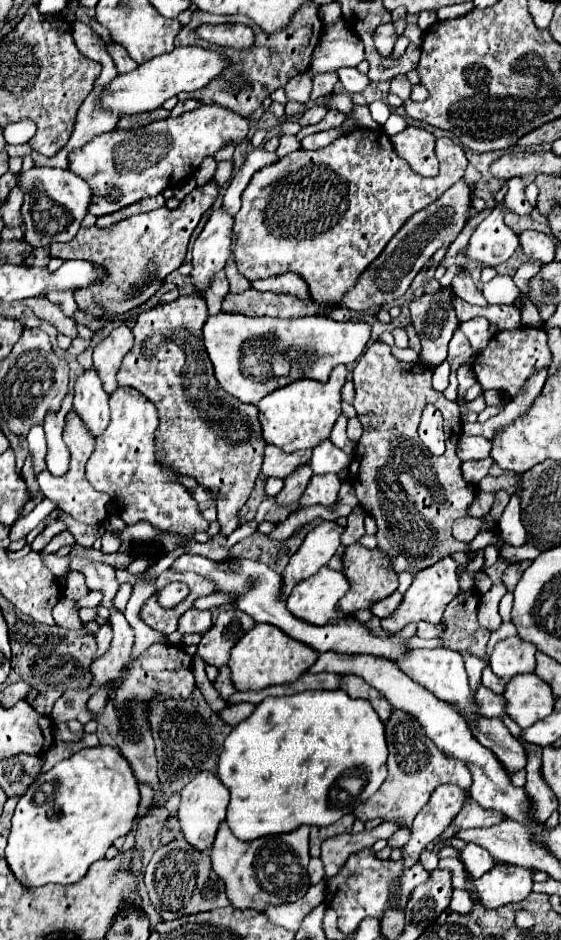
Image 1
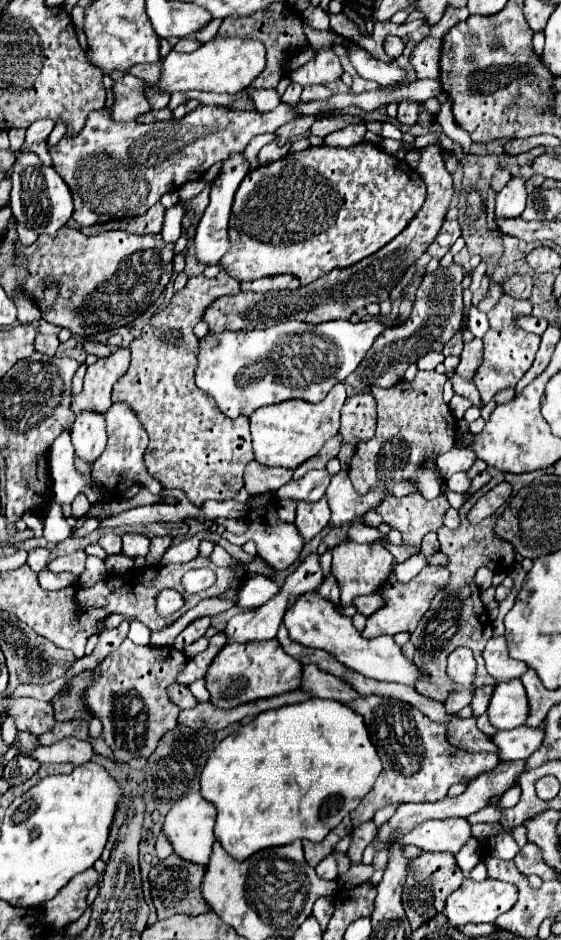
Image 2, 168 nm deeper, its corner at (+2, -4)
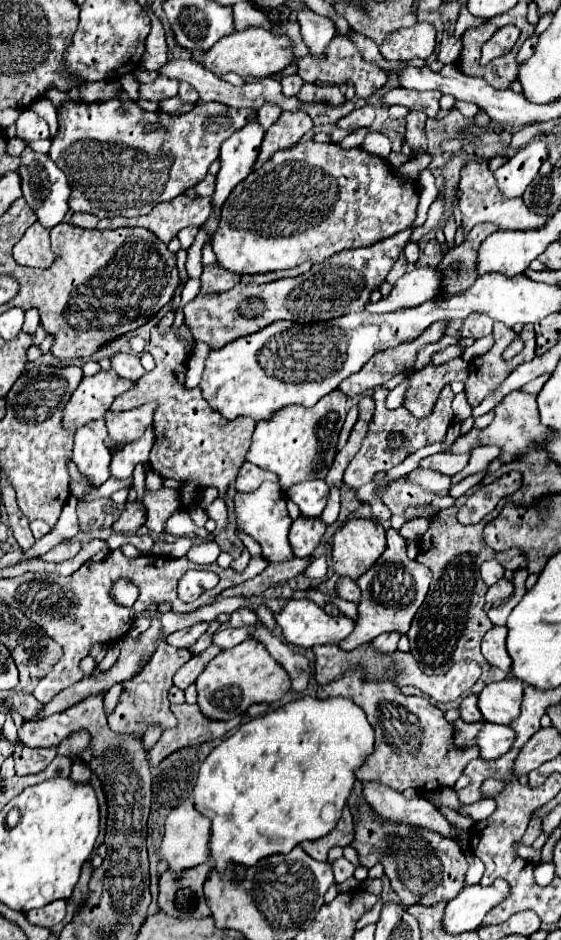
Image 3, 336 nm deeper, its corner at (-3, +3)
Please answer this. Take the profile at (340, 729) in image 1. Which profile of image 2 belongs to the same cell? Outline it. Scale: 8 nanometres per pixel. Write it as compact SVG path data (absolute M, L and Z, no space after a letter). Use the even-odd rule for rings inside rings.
M307 699L257 715L251 723L225 737L209 755L201 771L201 795L217 809L215 839L233 859L243 861L269 847L297 839L319 843L373 789L381 773L381 759L369 739L363 719L343 703Z

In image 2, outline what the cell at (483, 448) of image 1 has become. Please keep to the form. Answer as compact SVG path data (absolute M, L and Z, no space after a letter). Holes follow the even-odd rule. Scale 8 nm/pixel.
M451 449L443 455L439 455L439 461L437 461L437 469L441 473L441 479L449 479L453 473L459 473L459 471L467 471L475 461L475 453L471 453L471 449Z

